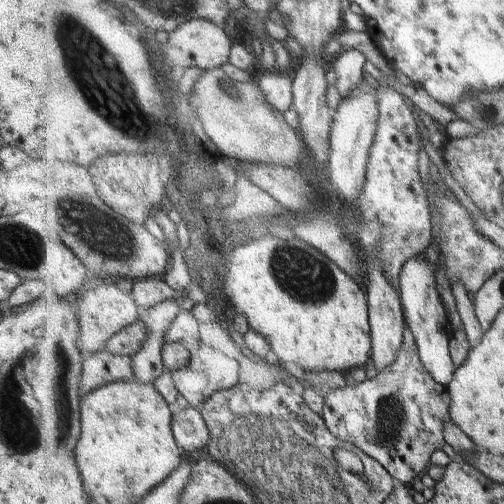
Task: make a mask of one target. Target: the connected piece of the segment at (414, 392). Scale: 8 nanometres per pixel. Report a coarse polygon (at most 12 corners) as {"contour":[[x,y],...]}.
{"contour":[[406,328],[395,362],[326,395],[335,436],[398,483],[445,448],[451,394]]}

